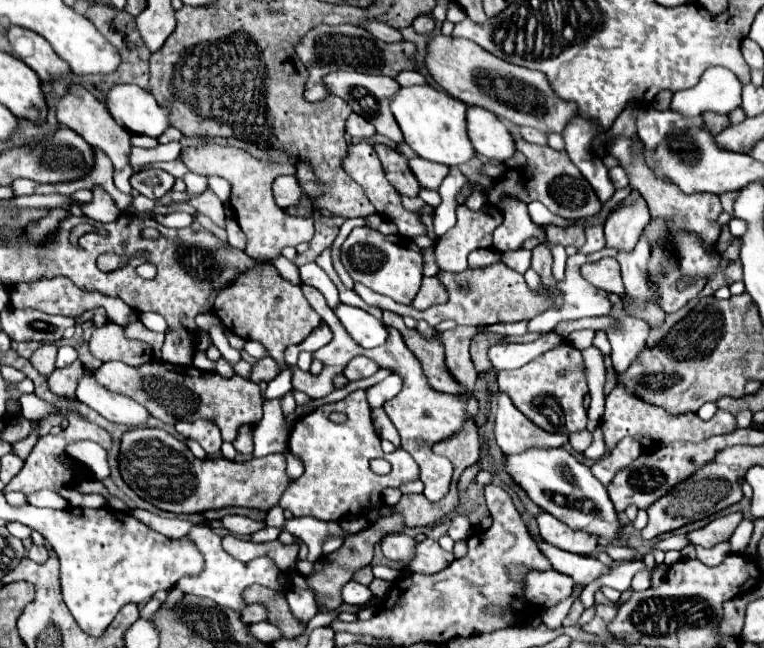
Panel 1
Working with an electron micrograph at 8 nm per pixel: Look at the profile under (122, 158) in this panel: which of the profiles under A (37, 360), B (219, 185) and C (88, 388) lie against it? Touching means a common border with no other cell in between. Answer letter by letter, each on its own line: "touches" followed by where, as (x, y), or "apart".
A: apart
B: apart
C: apart

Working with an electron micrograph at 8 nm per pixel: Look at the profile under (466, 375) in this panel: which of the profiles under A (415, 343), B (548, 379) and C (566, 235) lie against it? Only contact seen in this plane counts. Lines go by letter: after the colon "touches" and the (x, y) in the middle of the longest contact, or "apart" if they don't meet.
A: touches (447, 367)
B: apart
C: touches (467, 324)

